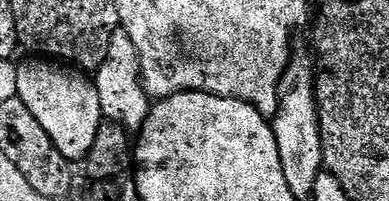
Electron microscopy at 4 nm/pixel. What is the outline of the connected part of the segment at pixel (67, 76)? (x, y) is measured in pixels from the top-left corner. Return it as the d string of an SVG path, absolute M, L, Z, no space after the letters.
M52 58L24 59L28 60L19 61L16 64L16 73L18 74L16 95L20 97L22 102L26 102L26 106L30 106L30 114L34 114L34 118L38 118L42 130L46 130L46 134L50 134L50 142L54 142L54 146L58 146L58 150L67 160L73 162L83 161L92 153L92 147L98 138L98 130L104 120L102 102L98 102L95 79L75 66L57 62Z

